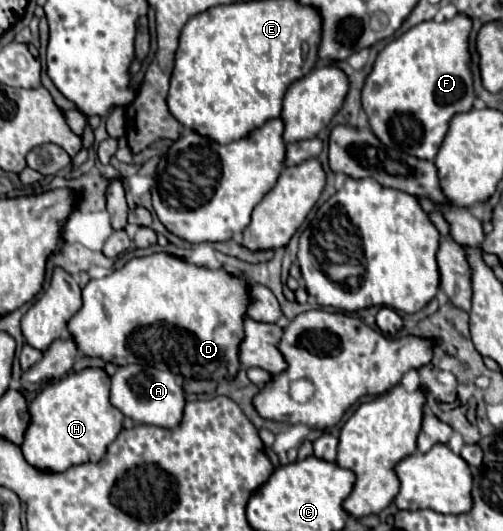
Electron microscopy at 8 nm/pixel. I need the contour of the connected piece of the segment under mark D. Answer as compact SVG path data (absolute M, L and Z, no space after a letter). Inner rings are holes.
M155 253L155 255L149 255L149 257L139 257L139 259L131 259L127 261L121 269L113 271L111 275L103 277L103 279L93 279L89 281L85 287L83 287L83 307L75 313L75 317L71 317L71 321L67 323L67 331L71 335L71 339L75 341L79 353L83 357L99 357L103 359L105 363L113 363L117 367L123 367L123 365L131 365L131 363L137 363L137 365L151 365L155 369L169 369L173 373L181 373L183 377L195 377L195 379L221 379L221 377L233 377L237 373L237 369L241 367L239 365L239 345L241 345L241 339L243 339L243 319L245 319L245 309L249 305L249 287L247 287L247 281L241 277L241 275L231 275L227 273L225 269L215 269L215 271L209 271L209 269L203 269L203 267L197 267L197 265L191 265L179 257L171 257L167 253Z

